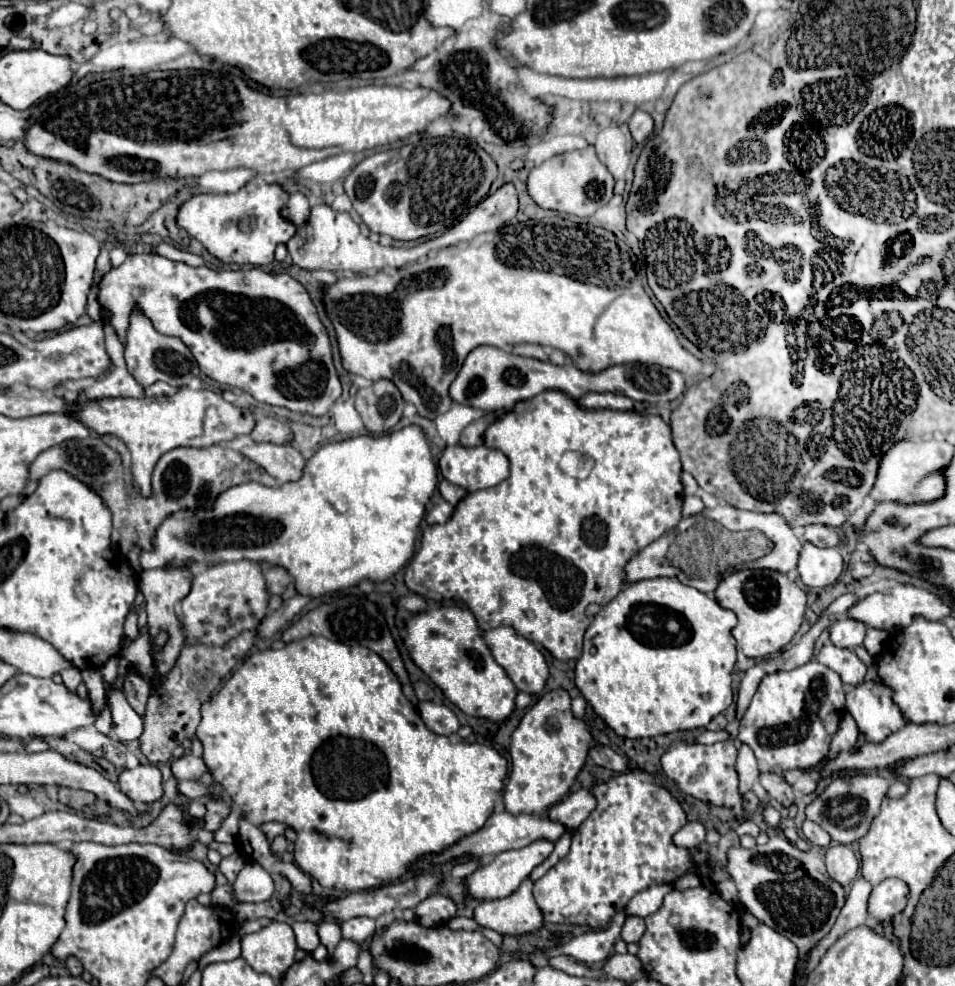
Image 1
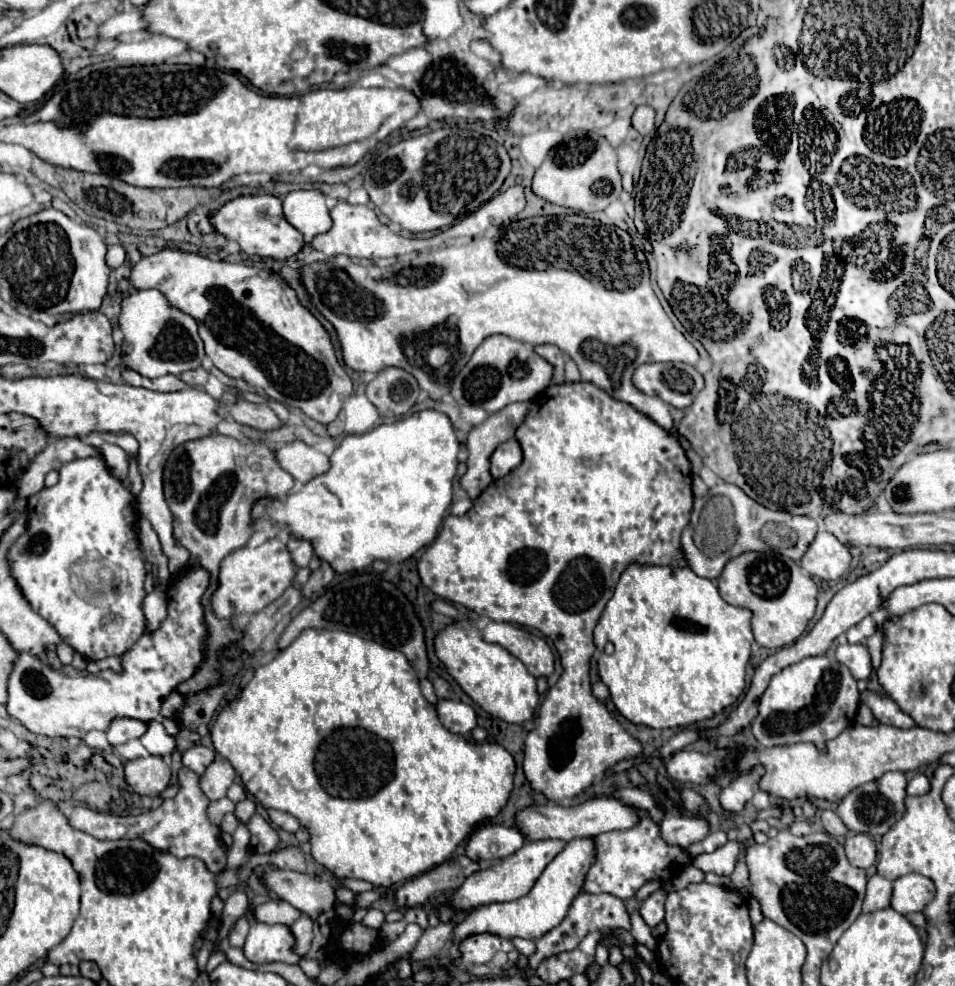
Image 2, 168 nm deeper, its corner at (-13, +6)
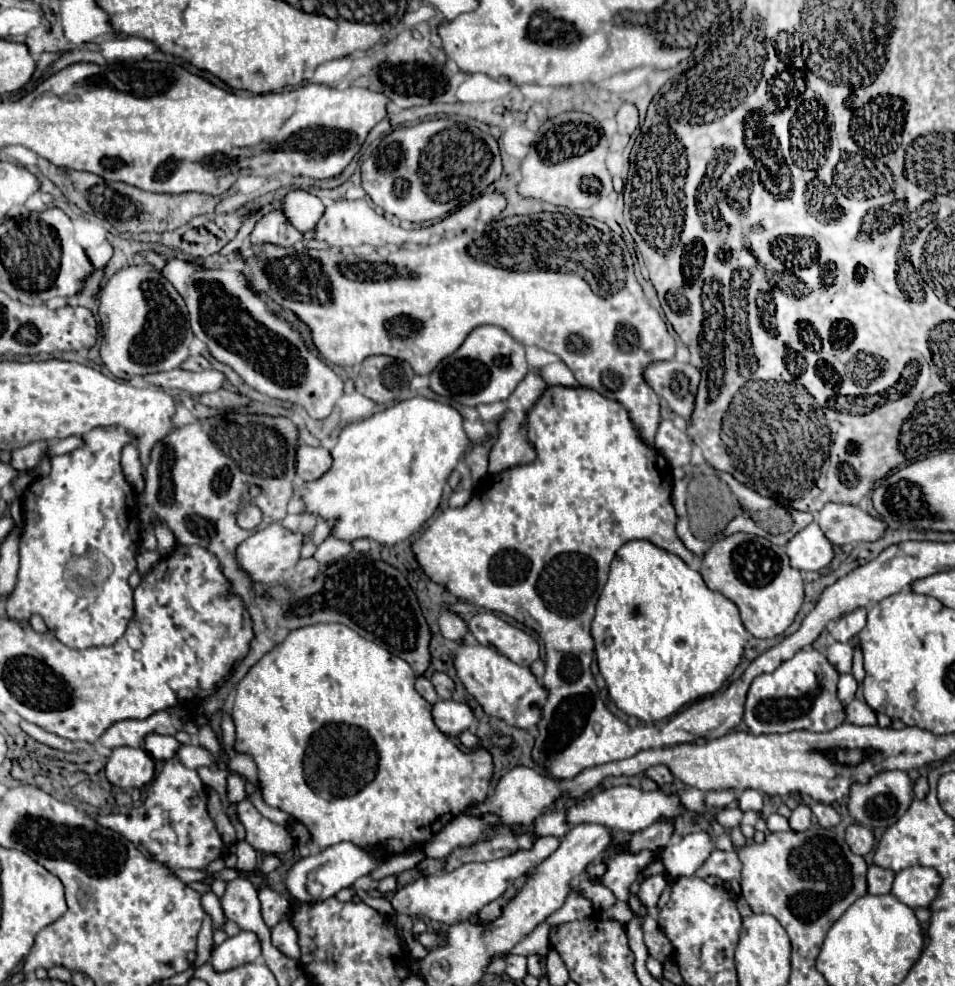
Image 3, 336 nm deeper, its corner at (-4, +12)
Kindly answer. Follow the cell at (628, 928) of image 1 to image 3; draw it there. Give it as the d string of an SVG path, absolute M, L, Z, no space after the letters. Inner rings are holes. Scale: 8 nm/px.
M655 874L655 876L649 876L645 882L641 882L641 888L637 892L641 904L651 910L657 906L657 900L659 896L663 894L663 890L667 888L667 878L663 874Z

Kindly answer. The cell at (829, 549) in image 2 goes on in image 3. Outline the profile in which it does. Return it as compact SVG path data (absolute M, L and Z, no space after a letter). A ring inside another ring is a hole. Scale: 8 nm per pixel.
M811 522L795 538L791 538L785 546L785 552L791 560L791 566L801 572L821 570L829 566L835 556L831 542L815 522Z

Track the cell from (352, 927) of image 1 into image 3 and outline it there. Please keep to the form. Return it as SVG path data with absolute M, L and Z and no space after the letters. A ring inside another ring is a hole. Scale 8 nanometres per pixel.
M539 836L539 838L535 838L535 842L529 850L517 850L505 858L491 860L491 862L463 864L463 866L455 868L453 872L443 872L439 876L423 876L393 896L393 900L391 900L393 910L397 914L431 918L431 920L443 922L447 926L455 924L459 920L467 920L467 918L475 916L489 902L495 902L497 898L501 898L507 888L517 886L537 864L541 864L551 852L555 852L557 846L559 846L559 838Z

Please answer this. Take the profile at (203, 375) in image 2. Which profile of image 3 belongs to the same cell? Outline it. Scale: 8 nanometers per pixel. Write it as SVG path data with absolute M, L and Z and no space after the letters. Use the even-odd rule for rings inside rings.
M189 356L189 358L181 364L181 368L183 368L183 370L191 370L191 372L203 372L203 370L207 370L207 368L211 368L211 366L209 366L209 362L207 362L203 356Z

